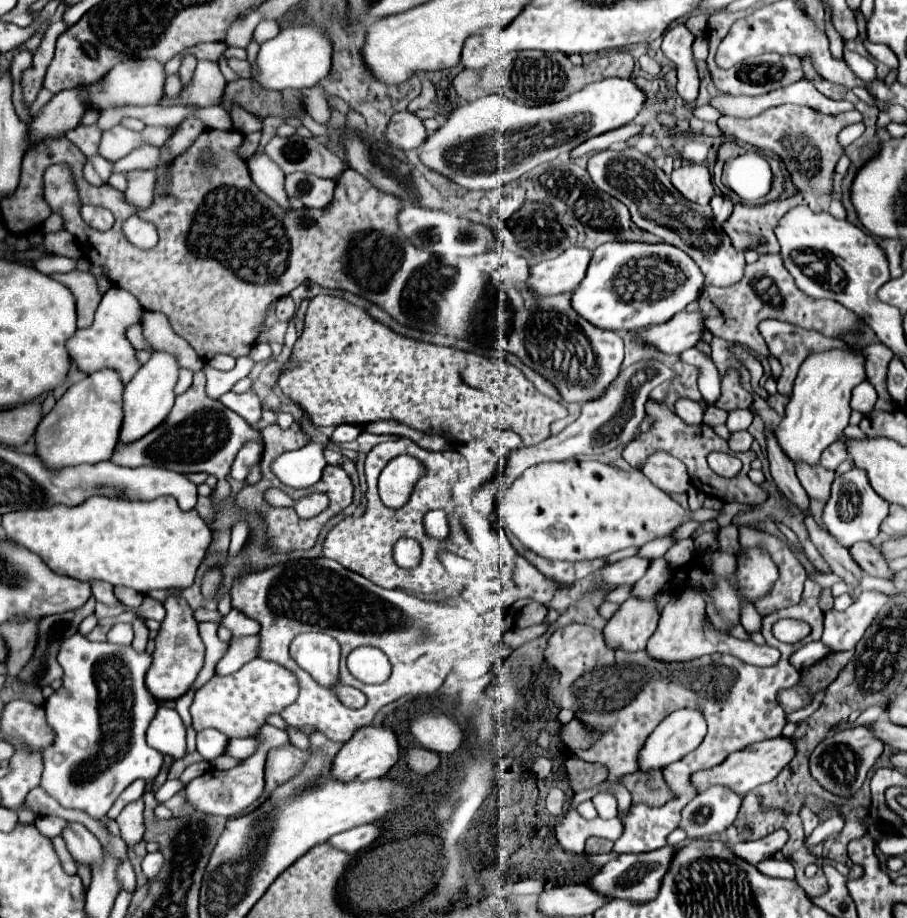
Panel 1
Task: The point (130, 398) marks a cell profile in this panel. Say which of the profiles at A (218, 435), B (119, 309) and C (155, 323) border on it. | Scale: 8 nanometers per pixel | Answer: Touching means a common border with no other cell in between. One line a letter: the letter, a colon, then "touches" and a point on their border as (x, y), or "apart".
A: touches (152, 428)
B: touches (133, 375)
C: touches (171, 354)

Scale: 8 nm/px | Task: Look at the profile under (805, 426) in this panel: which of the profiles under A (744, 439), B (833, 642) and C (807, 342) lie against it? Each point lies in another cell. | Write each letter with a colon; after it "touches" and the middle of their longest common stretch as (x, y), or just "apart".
A: apart
B: apart
C: touches (807, 357)

